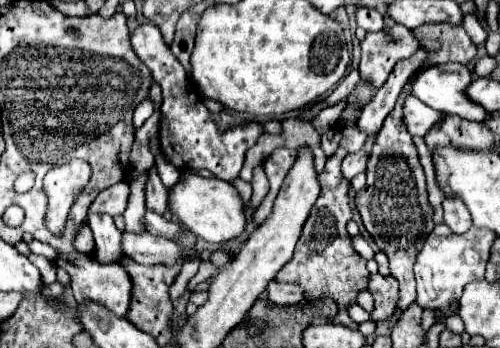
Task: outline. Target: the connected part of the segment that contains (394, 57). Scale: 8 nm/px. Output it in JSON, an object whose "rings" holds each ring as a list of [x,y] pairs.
{"rings":[[[402,24],[388,26],[392,30],[392,38],[386,38],[382,32],[368,32],[360,42],[362,60],[358,70],[364,78],[370,78],[376,88],[384,84],[398,60],[408,58],[418,50],[412,30]]]}

